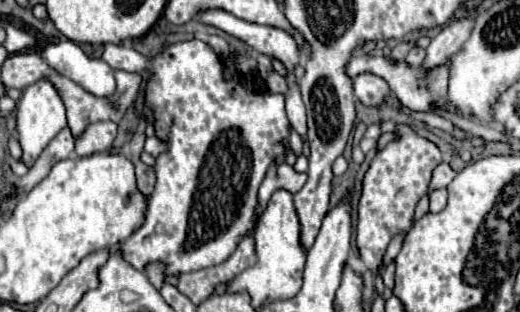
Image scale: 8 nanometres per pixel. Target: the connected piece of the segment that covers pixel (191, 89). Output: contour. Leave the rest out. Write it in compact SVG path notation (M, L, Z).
M197 37L171 43L153 59L147 59L132 48L125 49L131 49L131 55L137 53L137 57L133 57L135 61L107 61L107 51L103 51L102 59L113 70L149 73L145 105L153 111L155 135L165 141L169 149L155 159L157 183L149 197L145 225L123 241L119 251L123 259L139 271L145 271L145 265L149 263L163 263L165 275L181 275L219 265L233 255L241 237L245 237L257 223L257 189L265 179L269 165L281 165L285 161L285 139L291 131L285 115L285 95L271 93L265 83L249 87L247 79L241 75L225 79L219 55L209 43Z

